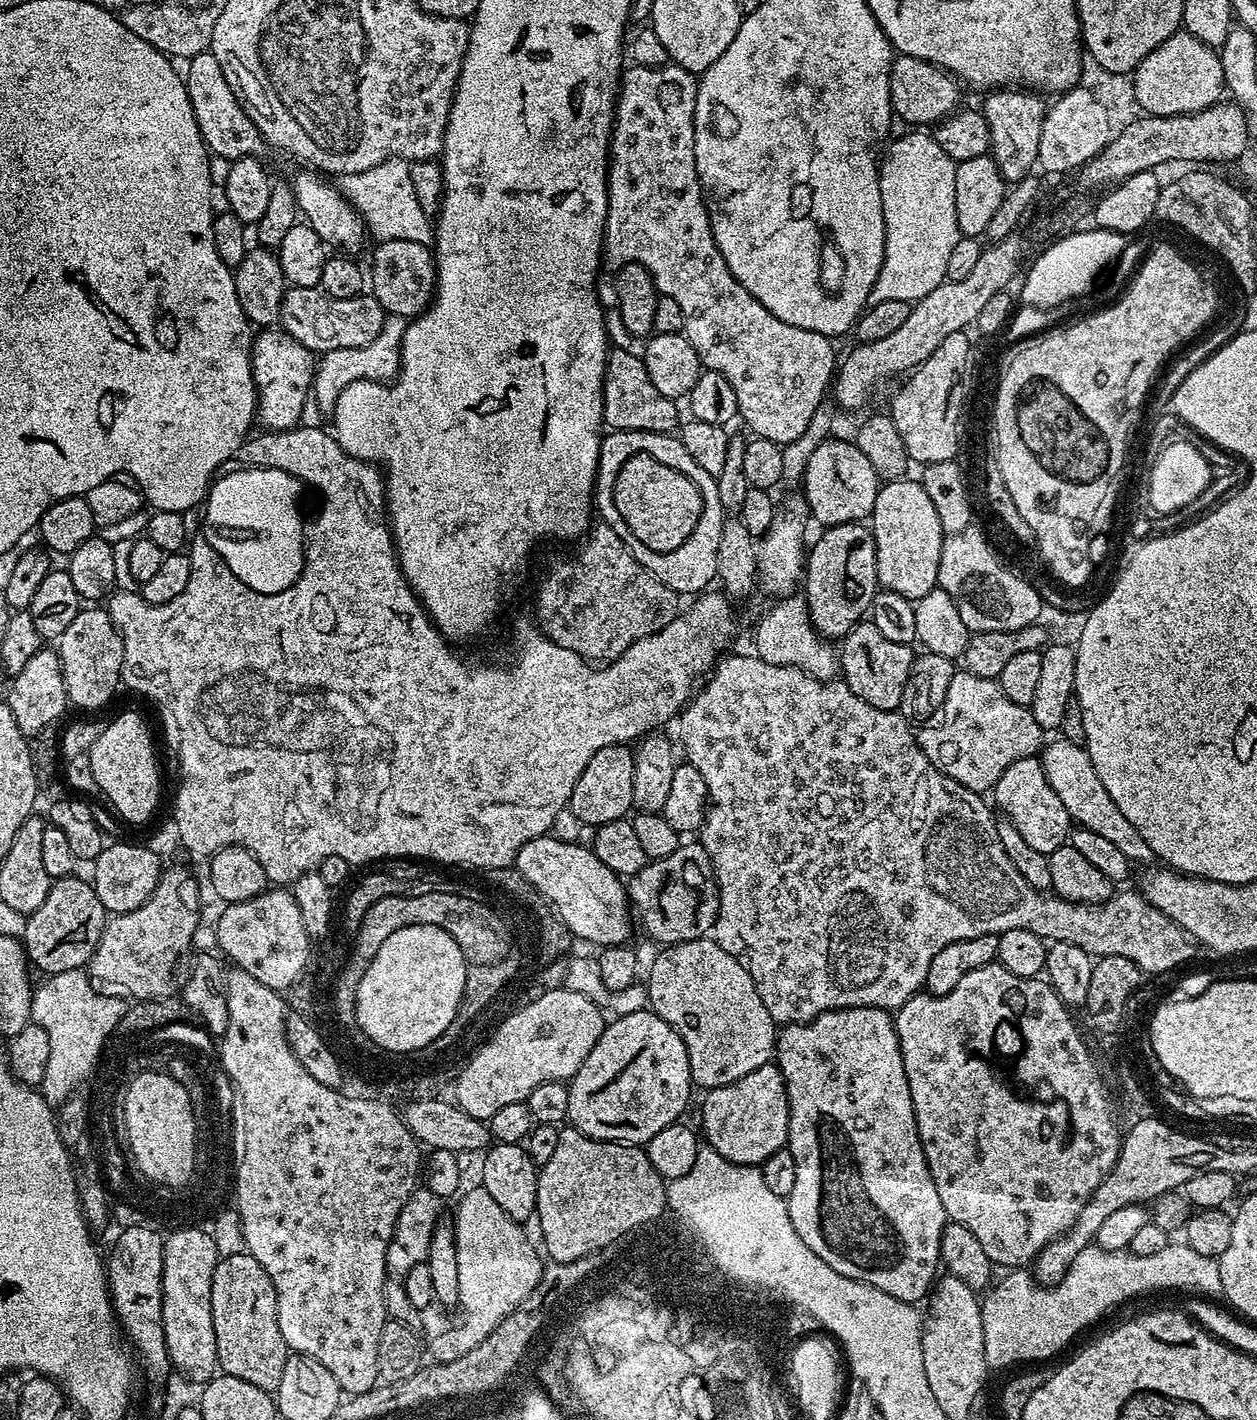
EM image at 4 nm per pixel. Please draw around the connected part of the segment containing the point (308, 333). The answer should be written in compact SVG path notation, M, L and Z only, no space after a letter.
M289 287L282 298L279 327L314 354L323 354L373 342L382 330L385 315L385 310L371 294L361 294L354 298L330 298L319 287Z

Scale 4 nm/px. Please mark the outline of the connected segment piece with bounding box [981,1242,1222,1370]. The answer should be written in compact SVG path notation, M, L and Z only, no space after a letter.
M1170 1242L1166 1250L1150 1254L1146 1258L1121 1250L1107 1252L1095 1246L1083 1248L1074 1258L1068 1272L1058 1283L1045 1286L1034 1279L1028 1270L1012 1270L995 1281L987 1289L981 1303L982 1332L985 1335L985 1358L989 1369L1008 1368L1023 1360L1048 1360L1055 1352L1060 1352L1083 1328L1088 1328L1103 1312L1111 1310L1123 1300L1132 1300L1143 1292L1156 1292L1159 1288L1177 1288L1183 1294L1199 1294L1205 1298L1216 1298L1222 1293L1222 1274L1220 1261L1192 1250L1185 1242Z

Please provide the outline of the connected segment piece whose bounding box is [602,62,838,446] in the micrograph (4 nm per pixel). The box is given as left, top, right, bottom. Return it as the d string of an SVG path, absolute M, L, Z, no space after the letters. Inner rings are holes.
M671 62L660 68L623 69L616 93L616 118L608 150L608 213L604 227L603 263L609 269L624 264L641 264L652 275L656 291L674 298L684 315L683 335L698 354L707 371L722 374L734 386L739 419L744 420L753 437L786 445L801 437L814 410L829 395L838 367L833 341L814 330L802 330L782 322L728 272L726 258L714 242L708 206L700 191L698 170L694 166L694 106L697 77Z

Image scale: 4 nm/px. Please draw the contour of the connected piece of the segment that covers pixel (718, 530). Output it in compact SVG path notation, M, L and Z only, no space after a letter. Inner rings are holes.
M609 431L600 441L600 457L598 458L596 487L594 489L594 508L598 513L599 519L603 523L609 524L614 530L614 534L618 534L618 538L622 538L622 542L628 547L630 554L634 554L637 562L654 578L658 578L663 584L670 586L670 590L674 590L678 594L685 594L684 592L696 592L695 594L700 594L709 587L707 584L711 580L715 581L717 579L718 542L722 537L722 528L726 519L726 513L722 502L718 502L716 477L706 474L706 470L702 470L702 466L698 466L698 462L694 462L694 458L690 458L690 454L686 454L686 446L682 446L682 442L675 435L667 432ZM644 450L650 450L654 456L660 456L662 460L682 462L682 470L688 472L688 474L694 474L696 482L702 482L706 510L704 510L704 516L700 520L700 526L698 526L694 538L682 538L676 546L666 548L666 550L640 548L640 540L638 538L634 538L634 536L628 538L628 532L626 532L626 528L622 528L620 518L616 516L616 510L614 510L612 500L610 500L612 484L614 484L614 476L616 476L616 462L622 462L622 460L626 462L628 456L642 454Z

